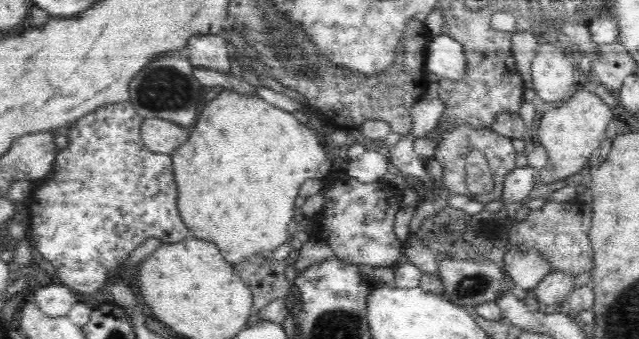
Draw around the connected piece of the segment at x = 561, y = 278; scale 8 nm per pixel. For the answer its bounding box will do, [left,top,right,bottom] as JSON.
[534,273,575,310]

